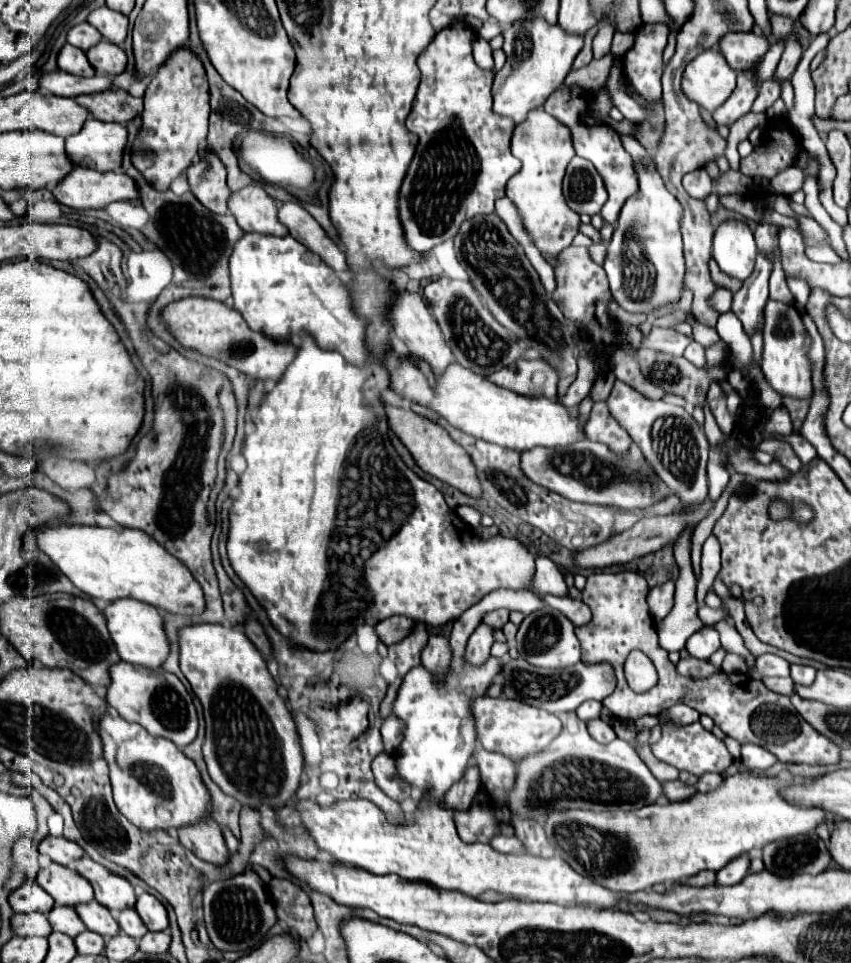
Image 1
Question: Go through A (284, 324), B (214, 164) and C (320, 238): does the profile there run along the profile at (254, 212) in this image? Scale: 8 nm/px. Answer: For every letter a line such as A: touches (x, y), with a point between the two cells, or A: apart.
A: touches (266, 234)
B: touches (227, 202)
C: touches (279, 220)

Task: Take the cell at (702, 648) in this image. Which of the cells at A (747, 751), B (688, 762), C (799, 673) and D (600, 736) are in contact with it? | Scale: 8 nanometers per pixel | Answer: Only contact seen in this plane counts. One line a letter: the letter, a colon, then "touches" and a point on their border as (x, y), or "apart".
A: apart
B: apart
C: apart
D: apart

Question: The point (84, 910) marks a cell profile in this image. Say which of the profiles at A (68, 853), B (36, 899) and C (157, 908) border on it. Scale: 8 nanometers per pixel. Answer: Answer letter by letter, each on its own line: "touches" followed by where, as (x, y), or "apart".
A: apart
B: apart
C: apart

